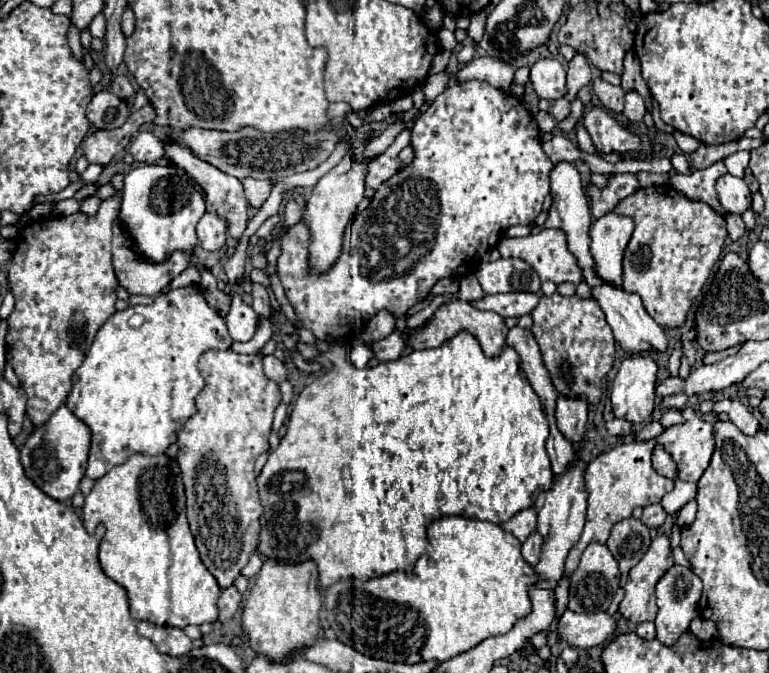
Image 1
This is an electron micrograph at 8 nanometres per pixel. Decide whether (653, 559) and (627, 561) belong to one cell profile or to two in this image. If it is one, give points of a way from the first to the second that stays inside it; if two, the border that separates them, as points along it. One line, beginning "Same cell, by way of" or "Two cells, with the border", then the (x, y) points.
Two cells, with the border (618, 615), (619, 605), (625, 596), (624, 587), (629, 571), (641, 561), (643, 555), (649, 550), (652, 540)

